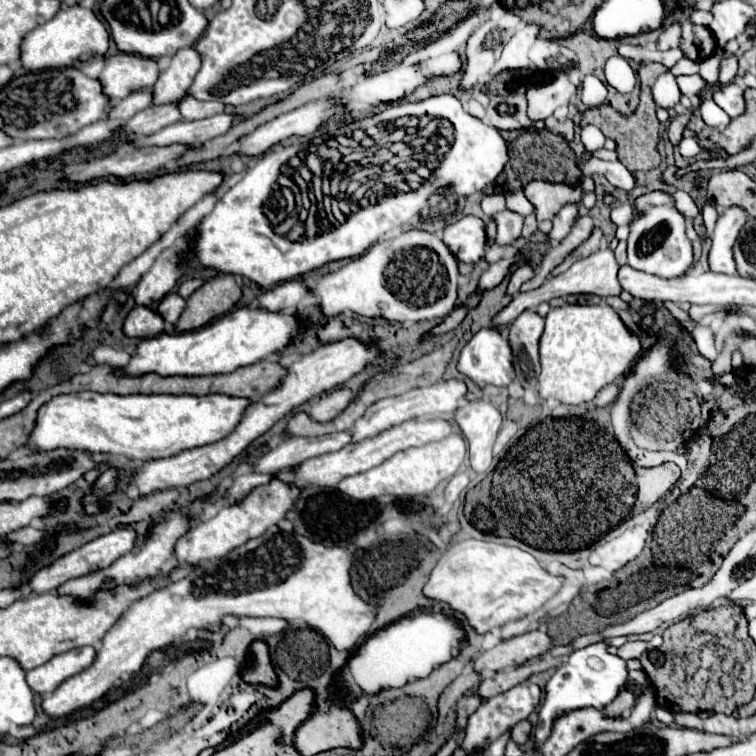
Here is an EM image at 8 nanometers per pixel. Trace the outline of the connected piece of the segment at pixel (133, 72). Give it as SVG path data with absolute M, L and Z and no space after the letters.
M119 52L107 60L99 80L109 98L121 100L131 92L151 88L157 82L159 64L153 58Z

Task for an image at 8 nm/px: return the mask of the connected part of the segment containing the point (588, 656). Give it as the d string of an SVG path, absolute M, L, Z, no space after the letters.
M593 642L585 648L579 648L575 652L569 654L569 660L557 668L557 672L553 674L553 678L547 682L545 691L546 698L539 710L539 724L533 730L535 736L535 746L539 746L539 742L545 742L551 734L551 724L557 716L562 713L575 710L575 708L605 708L609 702L613 702L613 698L617 696L619 688L625 686L627 682L627 666L625 660L619 658L617 654L611 654L607 650L607 642Z

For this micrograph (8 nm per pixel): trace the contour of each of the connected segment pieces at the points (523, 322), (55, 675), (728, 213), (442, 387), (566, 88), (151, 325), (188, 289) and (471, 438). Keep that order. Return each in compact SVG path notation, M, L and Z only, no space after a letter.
M523 312L509 326L509 342L513 348L513 366L517 370L517 378L523 378L523 386L537 384L537 372L541 372L539 362L539 340L545 330L545 320L539 314Z
M93 646L75 648L69 652L63 652L55 658L51 658L47 664L37 666L27 672L27 682L37 694L49 694L61 680L67 680L69 676L75 676L77 672L83 672L93 664L93 656L97 656L97 650Z
M723 208L721 218L711 234L711 248L707 256L707 264L711 272L721 274L735 274L735 260L733 260L733 244L737 242L739 230L745 226L747 216L741 208Z
M445 380L445 382L437 382L433 386L425 386L425 388L413 388L401 396L393 396L393 398L383 398L377 400L375 404L371 404L365 414L355 422L355 430L353 430L353 442L359 442L363 438L371 438L395 424L401 424L405 420L411 418L433 418L433 416L443 416L449 412L455 412L459 408L459 404L465 400L467 396L467 384L463 380Z
M565 74L555 78L551 84L527 90L529 118L533 122L547 120L549 116L553 116L553 112L559 106L565 106L571 100L571 96L575 96L575 92L577 92L577 88L567 80Z
M135 306L123 324L123 332L129 338L153 338L163 334L163 330L165 322L161 320L161 316L145 306Z
M191 278L191 280L183 282L177 292L179 292L183 298L189 298L197 288L201 288L201 284L205 284L205 280L201 280L201 278Z
M485 400L467 402L455 412L471 456L471 468L475 472L489 472L493 468L493 444L503 424L501 410Z

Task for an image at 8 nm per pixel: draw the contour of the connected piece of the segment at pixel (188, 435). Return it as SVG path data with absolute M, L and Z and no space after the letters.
M61 394L53 396L39 408L29 444L37 446L39 450L77 448L95 454L123 454L135 460L165 458L189 448L223 440L229 436L229 432L233 432L233 428L237 428L249 404L253 404L253 400L225 394Z

